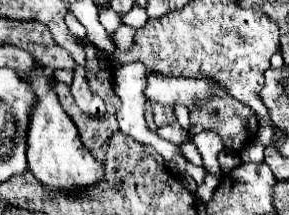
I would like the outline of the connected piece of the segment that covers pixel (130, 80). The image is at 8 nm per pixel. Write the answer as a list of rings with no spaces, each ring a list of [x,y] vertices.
[[[131,62],[131,64],[119,66],[119,68],[115,70],[115,92],[117,92],[117,96],[119,96],[121,102],[123,102],[123,106],[121,106],[119,112],[117,112],[117,120],[119,120],[121,132],[125,132],[127,136],[131,136],[131,138],[137,140],[139,144],[153,146],[153,148],[165,158],[165,162],[175,162],[175,164],[181,168],[181,172],[191,174],[197,184],[203,184],[205,170],[203,170],[201,166],[189,164],[189,162],[181,156],[179,146],[173,148],[173,144],[169,144],[169,142],[163,140],[159,134],[155,134],[155,132],[151,132],[151,130],[147,128],[147,122],[145,122],[145,102],[147,102],[147,98],[145,98],[145,88],[147,88],[147,76],[149,76],[149,74],[147,74],[147,68],[145,68],[141,62]]]

